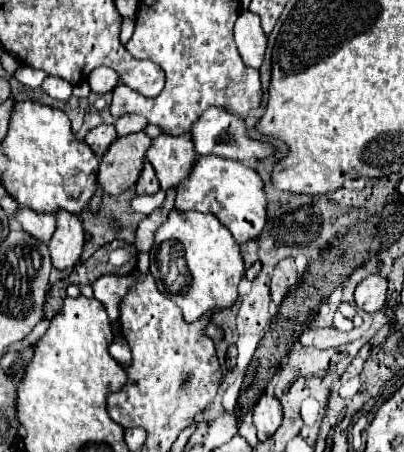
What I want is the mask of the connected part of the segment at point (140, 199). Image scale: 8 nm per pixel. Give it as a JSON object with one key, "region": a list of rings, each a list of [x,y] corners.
{"region":[[[159,190],[153,195],[138,195],[135,194],[132,199],[131,206],[135,212],[139,212],[143,215],[151,214],[155,208],[160,207],[166,197],[166,193]]]}

